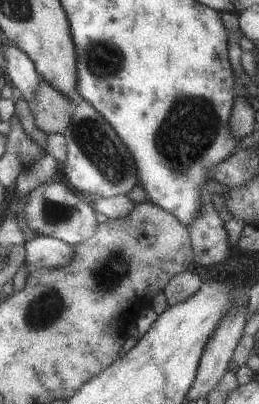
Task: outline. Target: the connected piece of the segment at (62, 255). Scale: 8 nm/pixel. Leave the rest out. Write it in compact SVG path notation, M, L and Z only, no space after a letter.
M37 235L30 241L25 241L23 248L24 262L30 270L65 266L73 254L73 249L68 244L45 235Z

